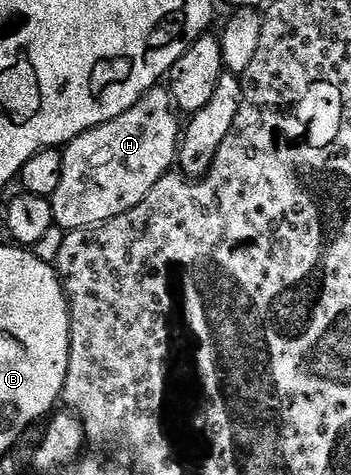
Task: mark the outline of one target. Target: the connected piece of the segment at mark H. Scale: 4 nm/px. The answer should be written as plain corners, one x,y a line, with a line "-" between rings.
154,87
148,93
143,94
130,109
123,111
123,115
119,115
99,127
89,129
83,135
79,135
73,141
70,141
68,145
64,146
61,154
62,174
59,178
59,187
56,187
51,198
53,202
54,226
66,231
71,229
92,229
95,225
102,225
105,221
115,219
115,215
123,215
123,211
131,211
131,207
135,207
135,203
143,203
147,191
151,191
151,187
155,187
155,183
159,183
159,179
174,168
179,148
179,121
177,125
177,120
179,120
179,117
174,110
172,101
169,100
168,88

